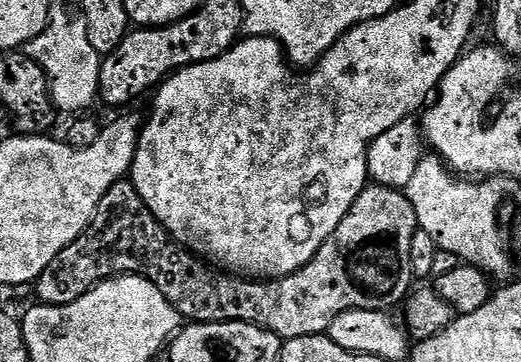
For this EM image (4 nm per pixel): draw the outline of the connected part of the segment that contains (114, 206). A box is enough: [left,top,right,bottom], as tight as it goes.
[37,178,419,341]

